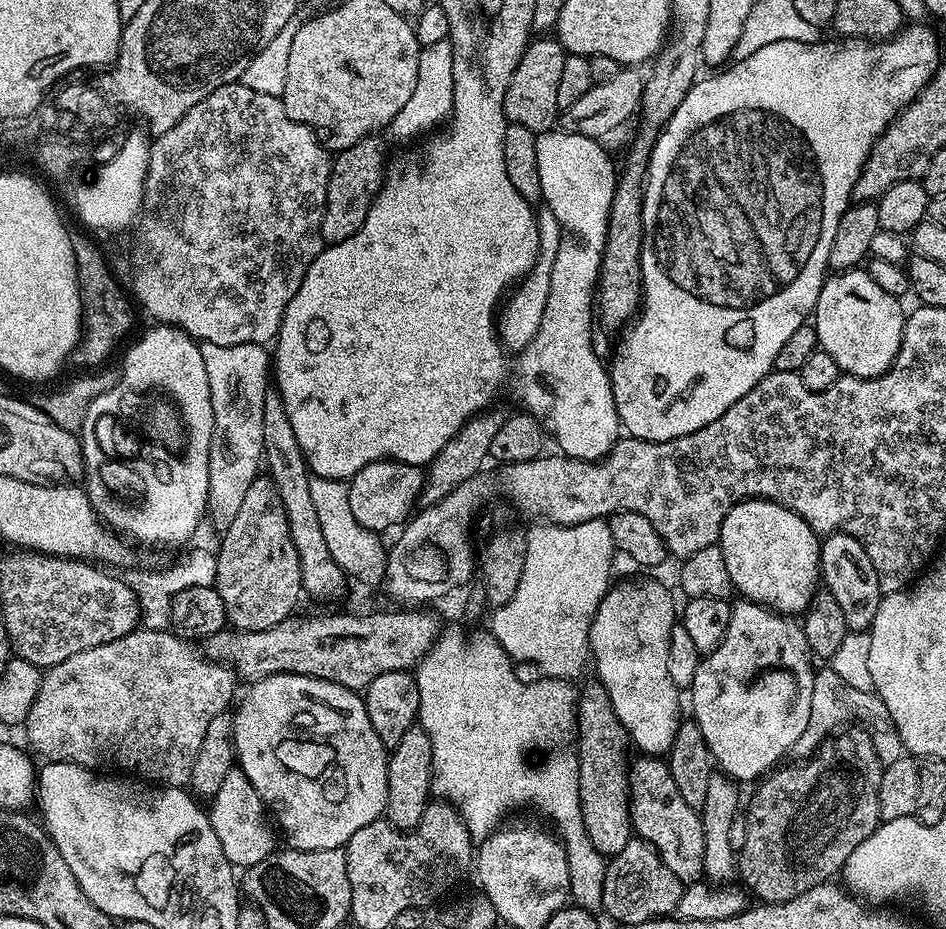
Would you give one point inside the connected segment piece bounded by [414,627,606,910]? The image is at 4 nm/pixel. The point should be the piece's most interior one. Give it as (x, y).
(496, 742)

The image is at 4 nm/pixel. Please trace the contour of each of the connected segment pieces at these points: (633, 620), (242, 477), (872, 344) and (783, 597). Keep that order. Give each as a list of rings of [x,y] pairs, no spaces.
[[[624,580],[621,584],[613,583],[608,589],[608,593],[602,598],[602,602],[598,606],[598,610],[592,619],[590,626],[590,634],[588,635],[588,650],[590,653],[591,663],[596,664],[595,679],[608,691],[610,702],[614,706],[614,714],[618,714],[618,722],[622,722],[622,726],[628,732],[631,743],[640,747],[641,753],[649,756],[659,757],[661,754],[667,754],[670,746],[674,742],[674,734],[680,721],[682,713],[680,713],[680,696],[681,689],[674,686],[674,682],[670,682],[670,669],[666,667],[666,658],[670,654],[670,630],[678,623],[678,604],[672,601],[672,596],[668,593],[668,588],[660,580]]]
[[[200,344],[206,378],[210,381],[210,406],[214,406],[214,430],[210,442],[210,486],[207,519],[223,534],[238,515],[246,490],[262,468],[262,402],[270,391],[270,356],[262,344]]]
[[[863,267],[851,268],[848,272],[837,272],[825,279],[822,290],[818,294],[814,327],[819,351],[830,354],[834,362],[838,362],[841,373],[850,376],[881,376],[892,365],[898,350],[902,346],[906,308],[895,296],[886,294],[874,278]]]
[[[751,498],[738,502],[728,511],[722,522],[718,541],[722,556],[725,558],[727,573],[733,589],[745,600],[753,600],[766,608],[779,612],[782,616],[799,617],[808,609],[808,603],[818,591],[821,583],[820,574],[820,541],[821,537],[794,510],[769,500]]]

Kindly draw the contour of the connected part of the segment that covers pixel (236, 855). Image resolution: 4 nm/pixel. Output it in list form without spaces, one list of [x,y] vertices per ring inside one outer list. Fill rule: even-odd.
[[[233,766],[230,774],[222,778],[222,786],[218,794],[211,797],[210,804],[212,804],[210,815],[214,834],[218,834],[218,842],[222,842],[222,854],[226,854],[228,861],[237,869],[247,870],[250,866],[254,866],[254,862],[262,862],[262,858],[277,851],[277,833],[274,828],[272,833],[272,828],[268,825],[269,813],[264,807],[262,798],[258,798],[258,790],[250,786],[250,778],[246,778],[246,774],[239,766]]]

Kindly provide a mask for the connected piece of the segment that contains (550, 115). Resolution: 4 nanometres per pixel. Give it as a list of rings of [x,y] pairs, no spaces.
[[[555,38],[533,39],[529,43],[509,80],[505,94],[504,114],[511,123],[526,126],[537,134],[549,131],[557,123],[561,111],[558,106],[558,81],[565,55],[564,47]]]

